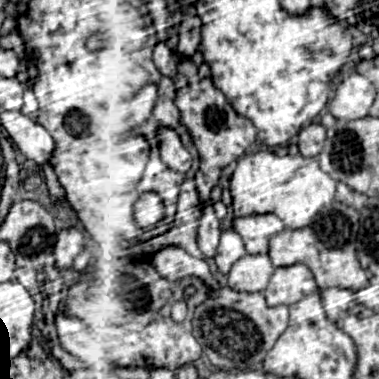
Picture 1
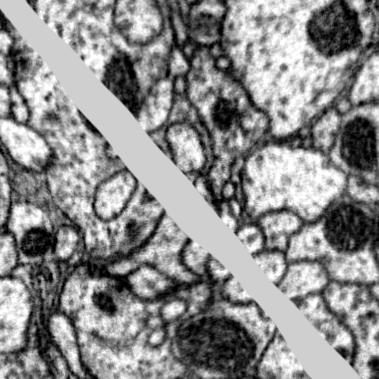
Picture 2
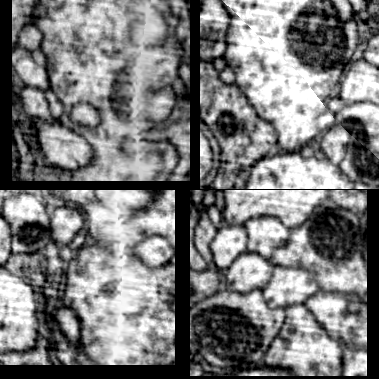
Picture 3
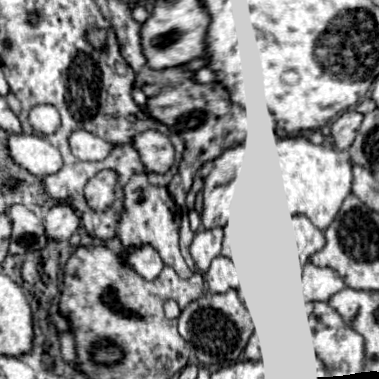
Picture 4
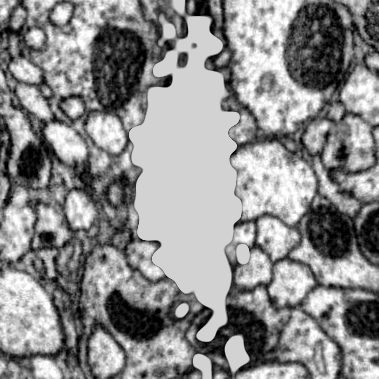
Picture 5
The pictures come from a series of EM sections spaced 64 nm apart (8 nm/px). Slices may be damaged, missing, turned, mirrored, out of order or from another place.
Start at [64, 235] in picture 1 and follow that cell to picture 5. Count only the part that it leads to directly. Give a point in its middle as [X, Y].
[81, 210]

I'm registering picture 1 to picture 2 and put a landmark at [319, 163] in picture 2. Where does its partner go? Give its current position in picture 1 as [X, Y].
[309, 166]

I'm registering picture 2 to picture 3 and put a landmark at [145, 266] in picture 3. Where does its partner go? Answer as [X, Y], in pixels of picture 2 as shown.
[132, 294]

